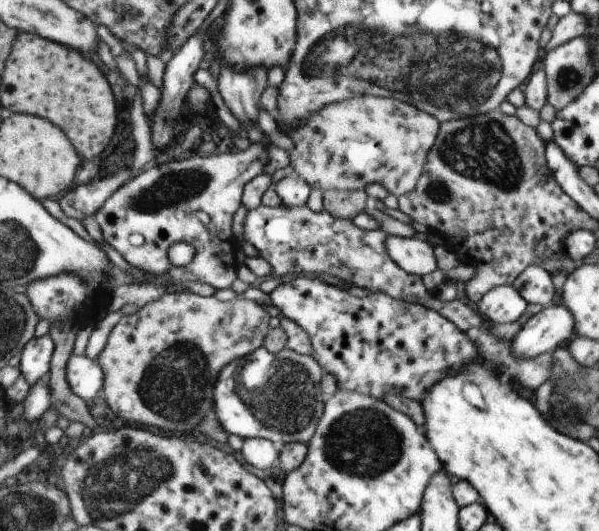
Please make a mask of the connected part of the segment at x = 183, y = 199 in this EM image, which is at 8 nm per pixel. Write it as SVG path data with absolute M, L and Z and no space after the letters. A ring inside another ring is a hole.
M263 133L260 142L252 143L244 151L236 153L212 154L212 156L192 156L184 160L174 160L162 166L154 166L140 176L136 176L120 187L96 214L95 219L103 233L103 240L116 249L130 265L168 282L202 282L214 286L216 290L230 288L239 279L237 258L238 245L232 232L232 220L236 210L242 205L244 186L260 174L268 163L266 150L272 146ZM176 242L186 242L195 248L195 256L186 266L174 266L168 260L168 250Z

